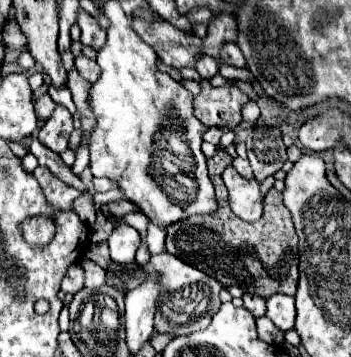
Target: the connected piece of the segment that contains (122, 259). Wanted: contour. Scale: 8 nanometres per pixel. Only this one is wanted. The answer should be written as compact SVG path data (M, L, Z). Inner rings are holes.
M117 226L109 240L109 250L111 250L111 258L117 264L133 264L135 262L135 252L141 244L141 236L135 228L131 226Z

